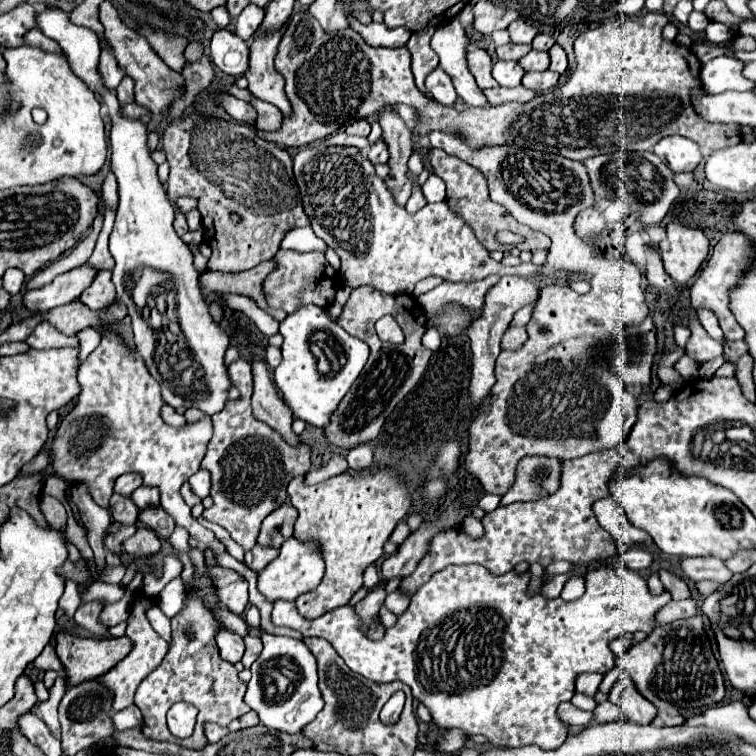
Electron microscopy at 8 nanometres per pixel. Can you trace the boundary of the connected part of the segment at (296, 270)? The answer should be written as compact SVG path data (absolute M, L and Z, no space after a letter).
M280 250L274 260L278 260L278 272L274 272L274 276L270 276L270 280L266 280L264 284L264 292L270 308L282 308L286 314L294 314L308 304L328 308L334 302L336 290L342 286L342 282L338 272L334 270L334 288L332 288L328 278L328 264L322 252L316 250L316 252L300 254L296 250Z

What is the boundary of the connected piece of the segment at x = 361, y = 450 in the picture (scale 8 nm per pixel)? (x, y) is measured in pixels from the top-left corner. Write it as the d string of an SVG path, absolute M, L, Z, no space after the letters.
M360 444L360 446L352 448L352 450L348 450L346 460L348 460L352 472L366 470L370 466L370 462L372 462L372 448L370 448L370 444Z

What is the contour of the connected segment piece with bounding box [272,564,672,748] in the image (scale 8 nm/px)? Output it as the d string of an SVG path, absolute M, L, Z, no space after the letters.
M468 564L468 566L448 566L440 572L436 572L426 584L422 584L412 600L410 600L410 606L406 608L406 612L402 612L396 620L396 624L392 628L386 628L384 632L384 638L380 640L372 640L368 638L362 630L360 630L360 618L354 614L354 608L352 606L340 606L336 610L330 610L326 612L324 616L318 616L318 618L312 618L312 620L306 620L304 616L298 614L296 610L296 604L294 602L288 602L288 600L276 600L274 602L274 614L272 614L272 622L279 627L292 628L296 632L300 632L302 636L318 636L318 638L324 638L328 640L334 650L342 656L342 660L346 662L346 666L368 678L368 680L374 680L374 682L394 682L394 680L400 680L404 684L408 684L412 688L412 694L416 700L422 700L422 704L430 710L432 714L432 722L438 724L440 730L450 730L450 728L462 728L464 732L470 732L470 734L482 734L490 740L492 746L504 746L504 748L518 748L518 746L528 746L528 744L536 744L536 746L546 746L546 748L554 748L558 744L562 744L568 736L568 724L564 724L556 710L558 710L558 704L560 702L566 702L574 696L574 680L578 674L582 672L602 672L606 674L608 670L614 668L614 652L610 650L610 642L616 640L622 632L630 632L634 634L636 630L642 630L644 634L650 634L656 626L656 612L666 606L672 596L668 590L664 590L660 596L654 596L650 594L648 586L646 586L646 580L644 576L640 576L638 572L618 564L616 568L614 566L598 566L598 568L590 568L586 578L586 592L582 598L578 598L576 602L564 602L562 598L544 598L542 592L536 592L536 594L530 594L528 592L528 584L530 584L530 572L524 572L524 574L518 574L516 570L504 574L504 576L494 576L490 572L486 572L486 568L478 566L478 564Z

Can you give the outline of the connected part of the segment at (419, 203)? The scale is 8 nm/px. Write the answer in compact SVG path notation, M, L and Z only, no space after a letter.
M408 170L408 178L414 182L414 192L412 192L405 208L406 210L410 210L410 212L418 212L418 210L426 204L426 198L424 198L422 188L420 188L420 184L418 184L418 176L414 176L414 174Z

